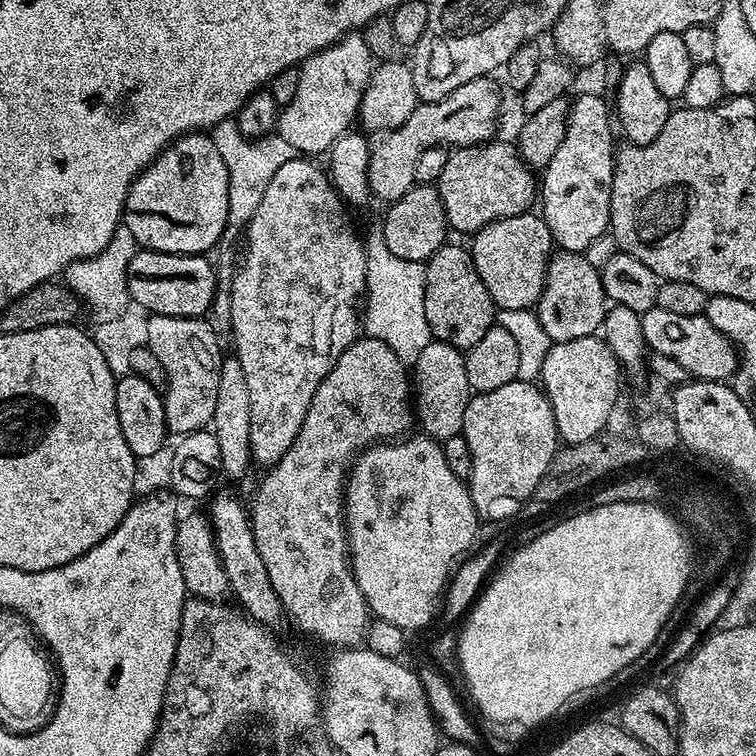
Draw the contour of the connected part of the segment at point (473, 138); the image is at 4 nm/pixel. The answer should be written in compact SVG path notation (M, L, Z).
M479 76L466 86L458 86L446 98L438 102L417 103L414 114L402 122L402 126L385 132L380 140L371 145L369 154L368 182L373 197L385 202L402 198L416 184L418 158L431 148L451 146L471 148L487 144L496 132L496 119L500 116L500 88L492 76Z

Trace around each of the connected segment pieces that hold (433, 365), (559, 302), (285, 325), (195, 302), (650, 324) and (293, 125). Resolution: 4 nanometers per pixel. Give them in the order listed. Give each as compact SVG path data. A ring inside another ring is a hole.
M432 339L426 350L418 354L414 365L414 416L424 427L421 429L437 442L461 435L469 399L464 352L446 342Z
M557 251L548 262L546 270L546 282L540 295L540 300L534 309L538 322L542 322L542 330L553 342L561 344L570 342L574 338L586 338L587 336L597 335L604 326L604 313L606 311L606 297L602 278L600 277L600 268L592 265L588 261L587 255L578 252Z
M299 158L294 161L285 162L274 173L274 178L270 181L270 186L266 189L266 194L262 197L262 202L254 211L253 216L249 219L246 227L248 237L244 240L244 261L239 261L235 269L235 276L232 279L232 288L228 300L228 316L232 319L232 340L236 343L234 355L238 362L241 363L242 371L246 374L247 387L250 393L250 450L252 451L252 460L258 465L271 466L277 464L294 446L298 438L298 430L302 430L302 422L310 410L310 402L326 374L338 362L342 350L349 348L355 340L358 339L358 308L356 312L356 299L361 299L365 291L364 271L366 270L366 251L365 241L362 236L356 233L356 228L352 225L352 220L348 217L349 209L346 207L344 200L333 187L329 173L319 168L315 164L315 159Z
M138 250L130 258L128 267L128 294L138 307L153 316L178 318L207 317L212 303L218 297L216 272L207 255L179 256L165 252Z
M655 307L641 313L645 345L652 351L673 358L695 379L725 381L735 375L738 353L725 335L716 330L706 317L680 315Z
M356 30L309 56L300 68L298 94L279 109L275 131L300 154L327 153L335 141L353 127L351 124L357 119L373 67L374 57Z

